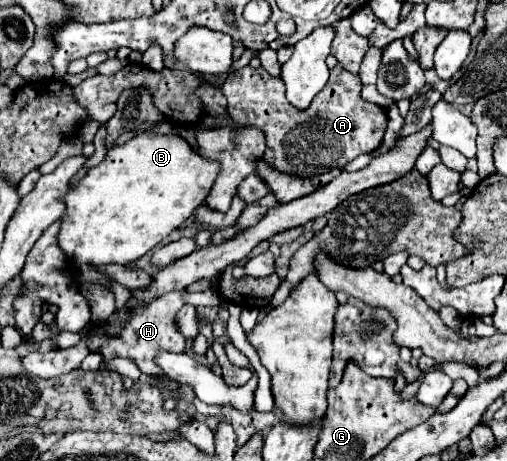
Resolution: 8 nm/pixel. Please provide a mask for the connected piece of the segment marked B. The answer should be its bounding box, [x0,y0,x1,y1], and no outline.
[59,133,219,265]

